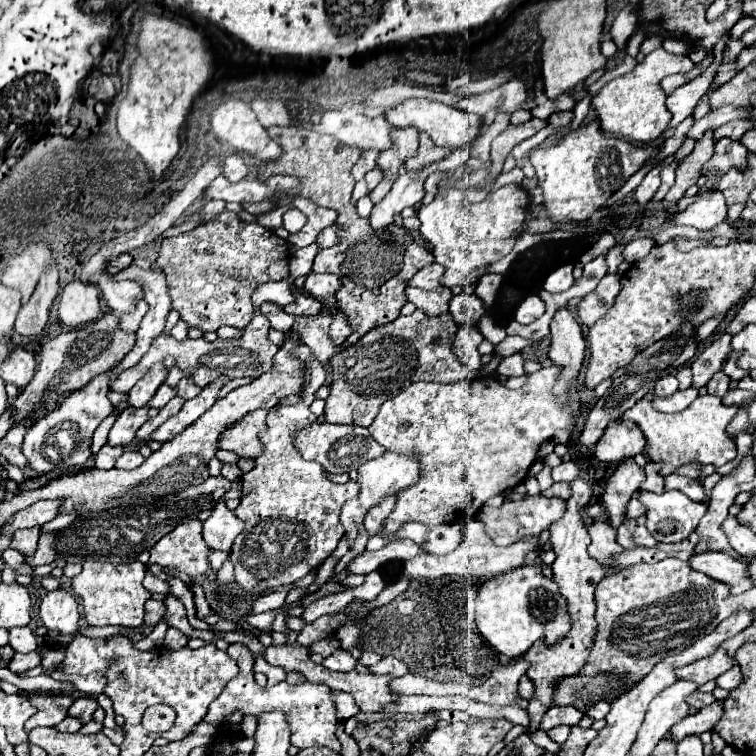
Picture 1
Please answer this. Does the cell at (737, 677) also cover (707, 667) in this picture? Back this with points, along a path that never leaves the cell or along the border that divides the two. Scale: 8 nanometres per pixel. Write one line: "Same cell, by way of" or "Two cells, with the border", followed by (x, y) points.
Two cells, with the border (715, 680), (718, 679), (718, 676), (724, 674), (724, 672), (730, 670), (730, 668), (733, 668), (735, 663)

